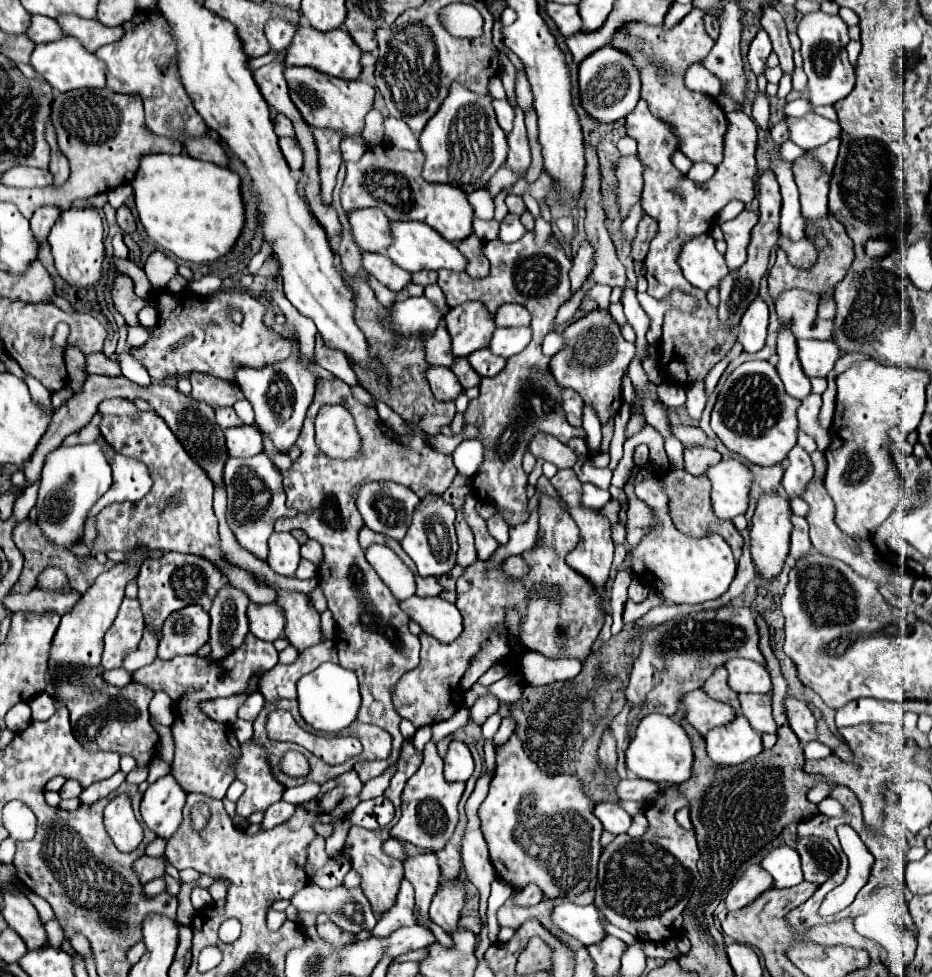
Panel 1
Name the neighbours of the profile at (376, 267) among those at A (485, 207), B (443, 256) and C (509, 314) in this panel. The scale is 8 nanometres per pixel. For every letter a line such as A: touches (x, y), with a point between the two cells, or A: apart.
A: apart
B: touches (397, 264)
C: apart

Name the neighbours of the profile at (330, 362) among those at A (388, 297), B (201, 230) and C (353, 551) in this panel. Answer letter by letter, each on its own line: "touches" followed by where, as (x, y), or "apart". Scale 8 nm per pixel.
A: apart
B: apart
C: touches (344, 382)

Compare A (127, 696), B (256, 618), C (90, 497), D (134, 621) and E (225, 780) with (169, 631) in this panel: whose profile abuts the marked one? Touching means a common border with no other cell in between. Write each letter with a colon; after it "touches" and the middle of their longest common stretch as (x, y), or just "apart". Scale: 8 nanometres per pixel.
A: apart
B: apart
C: apart
D: apart
E: touches (175, 656)

